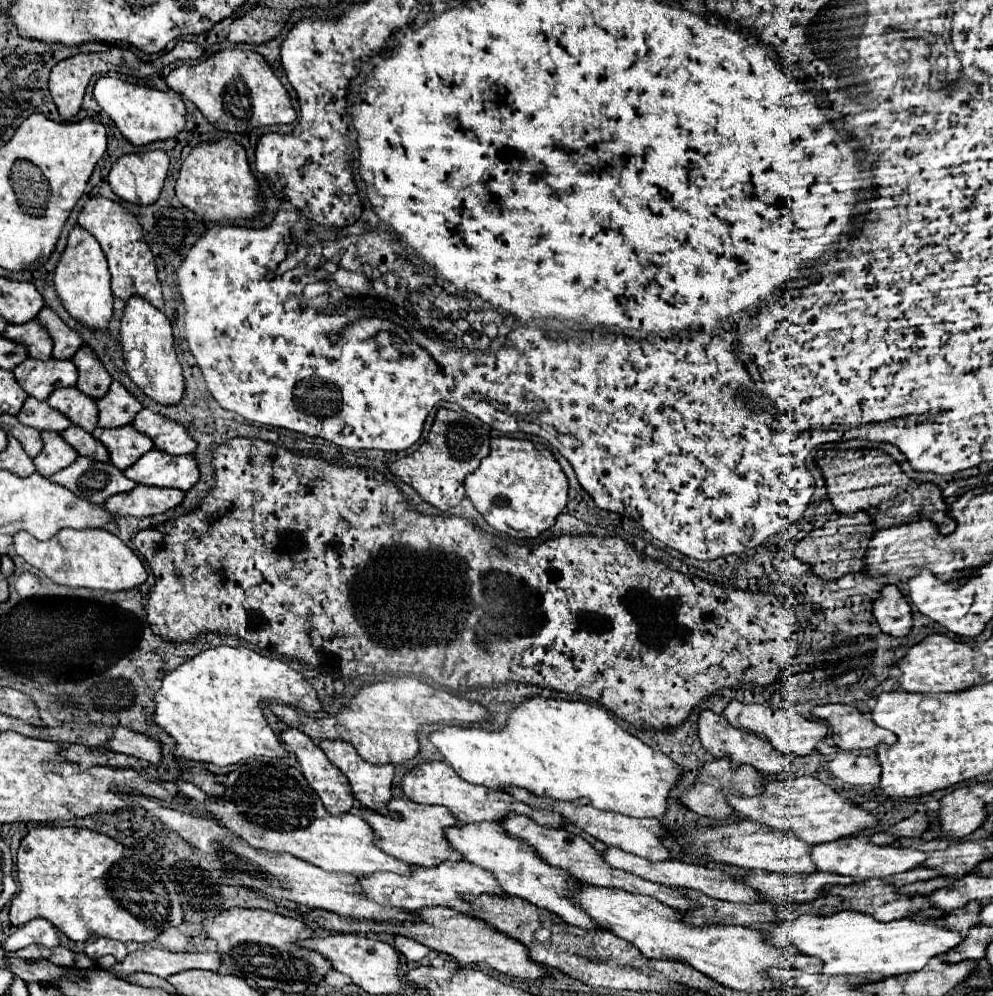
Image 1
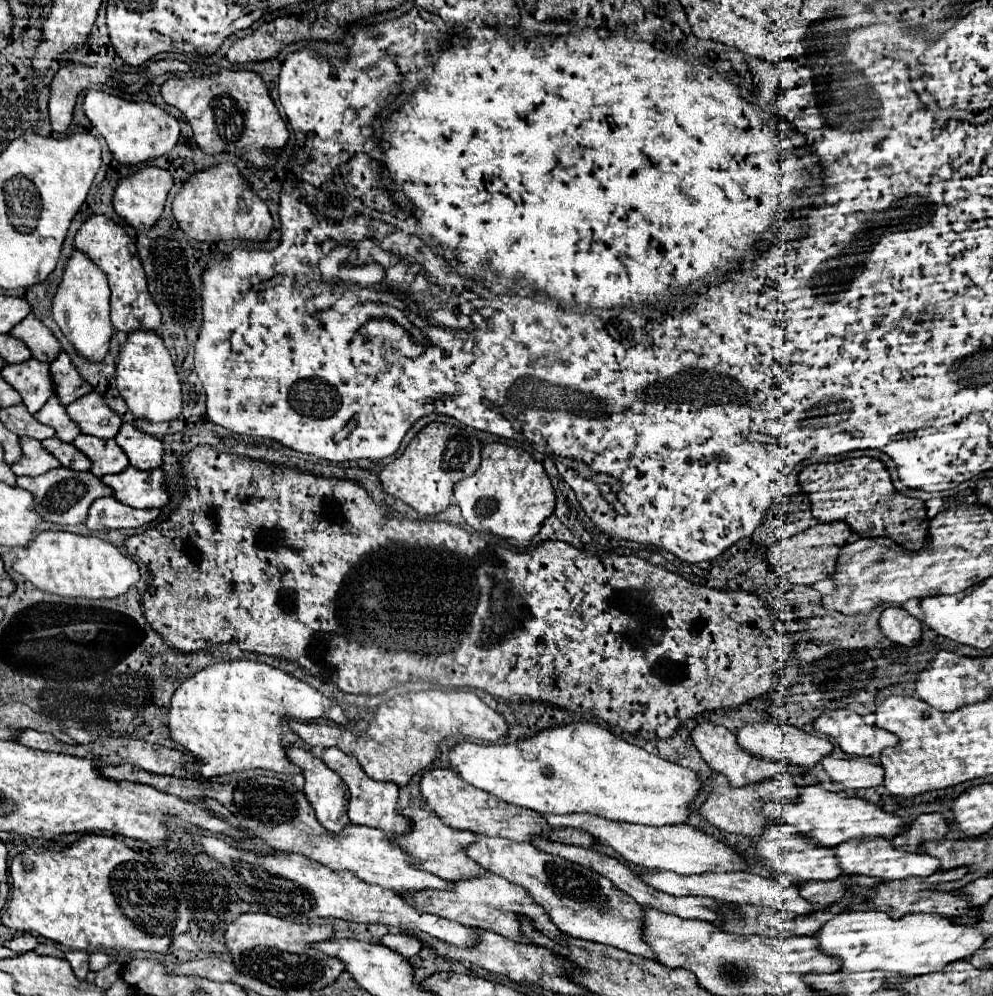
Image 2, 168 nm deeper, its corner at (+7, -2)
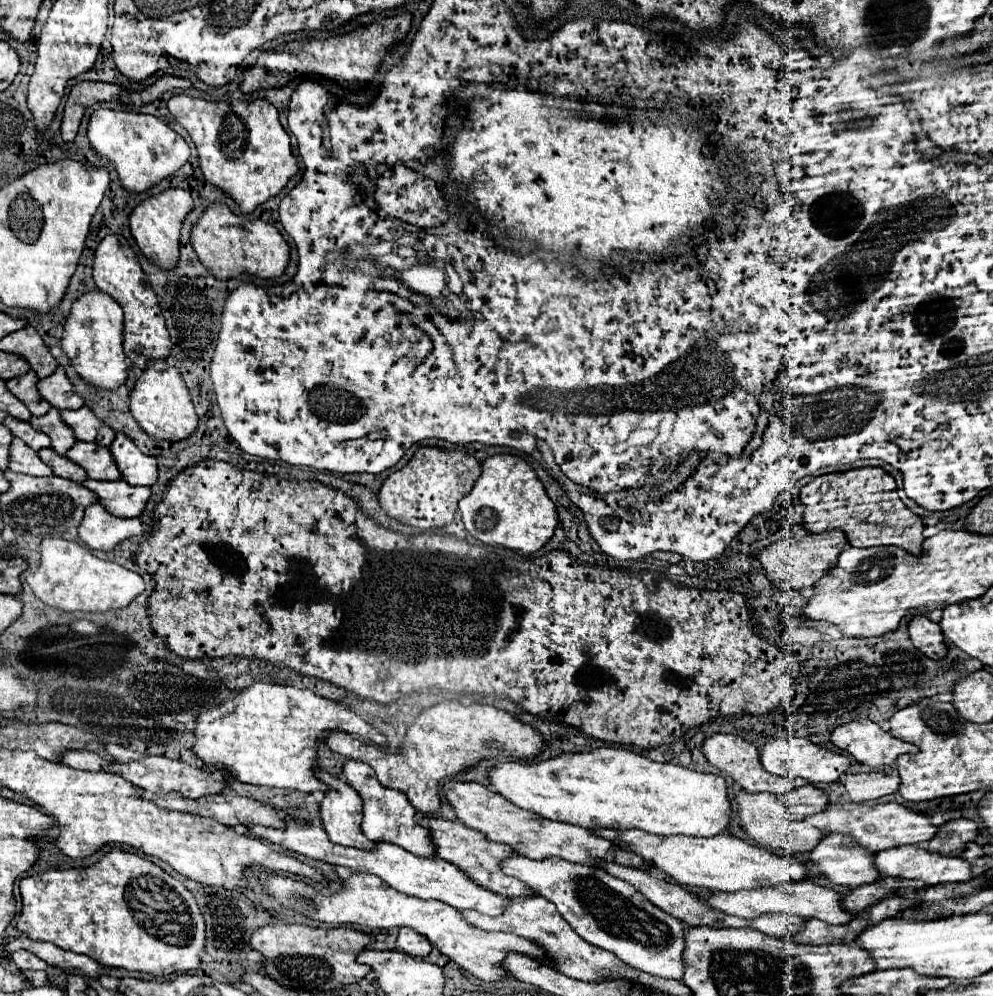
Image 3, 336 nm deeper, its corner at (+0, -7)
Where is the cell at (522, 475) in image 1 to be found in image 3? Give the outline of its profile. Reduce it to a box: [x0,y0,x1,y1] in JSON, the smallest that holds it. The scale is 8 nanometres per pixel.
[458,454,558,555]

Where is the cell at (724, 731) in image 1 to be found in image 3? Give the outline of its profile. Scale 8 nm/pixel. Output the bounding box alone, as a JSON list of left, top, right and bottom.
[702,734,792,794]

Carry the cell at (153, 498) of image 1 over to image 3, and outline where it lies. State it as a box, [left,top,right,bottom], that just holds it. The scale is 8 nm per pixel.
[78,504,148,550]

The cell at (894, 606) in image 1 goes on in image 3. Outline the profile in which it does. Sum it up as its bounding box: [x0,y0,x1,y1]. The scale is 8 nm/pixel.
[908,616,946,660]

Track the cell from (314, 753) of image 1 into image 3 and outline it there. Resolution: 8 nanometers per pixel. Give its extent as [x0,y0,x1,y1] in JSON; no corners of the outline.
[314,768,372,850]

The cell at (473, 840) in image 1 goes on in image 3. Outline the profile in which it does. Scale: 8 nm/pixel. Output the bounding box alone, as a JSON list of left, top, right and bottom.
[500,854,684,980]

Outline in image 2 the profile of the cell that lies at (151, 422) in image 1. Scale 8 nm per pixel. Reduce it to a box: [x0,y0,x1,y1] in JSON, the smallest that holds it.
[117,423,163,471]

